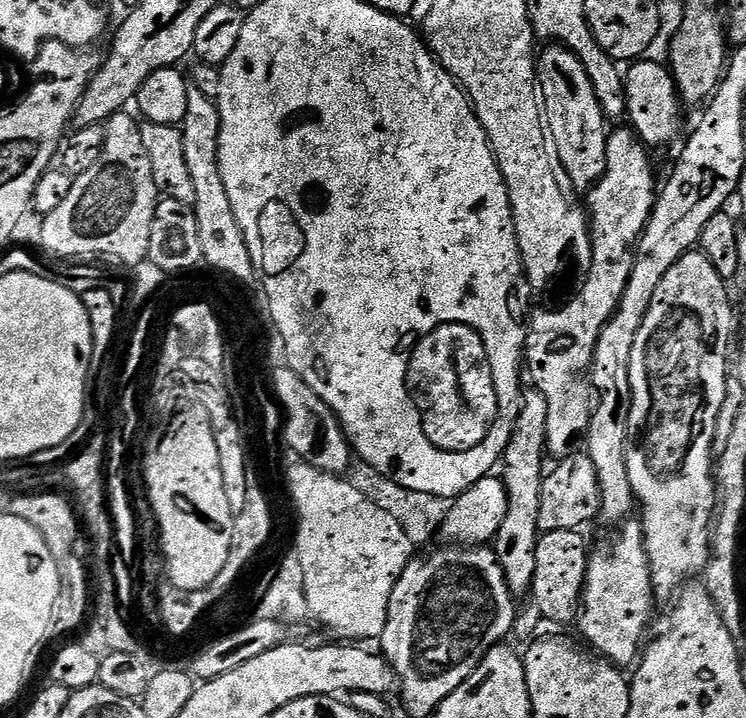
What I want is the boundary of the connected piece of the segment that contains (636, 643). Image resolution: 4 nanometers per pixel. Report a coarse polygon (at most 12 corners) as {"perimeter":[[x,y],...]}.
{"perimeter":[[644,526],[588,558],[578,625],[617,666],[652,620]]}

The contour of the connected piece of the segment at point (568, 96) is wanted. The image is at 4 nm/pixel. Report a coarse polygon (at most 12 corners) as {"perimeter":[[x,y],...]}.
{"perimeter":[[578,54],[536,62],[550,144],[567,183],[591,190],[609,129]]}

